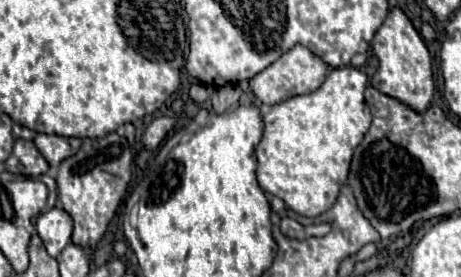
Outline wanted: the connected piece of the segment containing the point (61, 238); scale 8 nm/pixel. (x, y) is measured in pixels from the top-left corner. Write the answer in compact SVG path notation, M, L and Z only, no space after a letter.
M52 208L42 212L36 220L36 232L42 238L48 254L56 258L72 236L72 220L62 208Z

